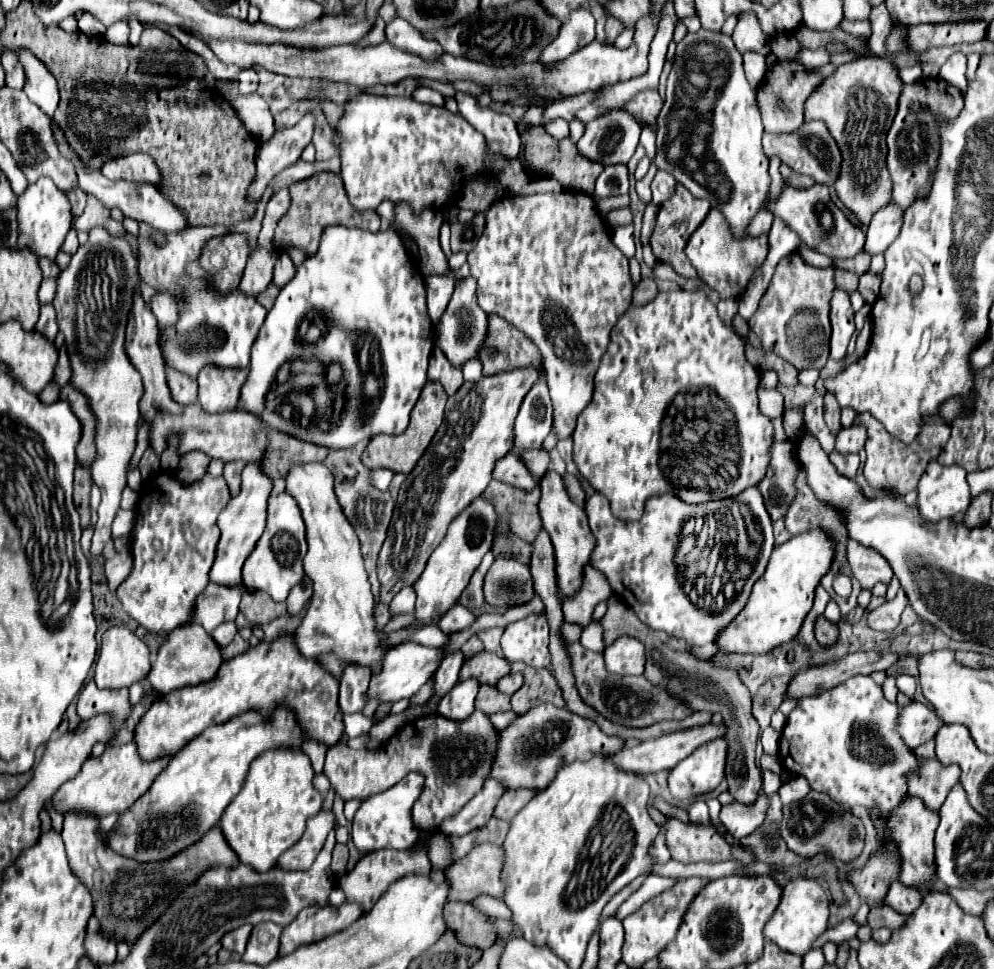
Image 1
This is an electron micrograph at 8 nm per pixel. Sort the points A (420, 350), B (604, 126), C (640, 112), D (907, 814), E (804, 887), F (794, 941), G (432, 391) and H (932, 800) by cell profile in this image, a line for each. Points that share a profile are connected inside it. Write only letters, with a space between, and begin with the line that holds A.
A
B
C
D
E F
G
H

